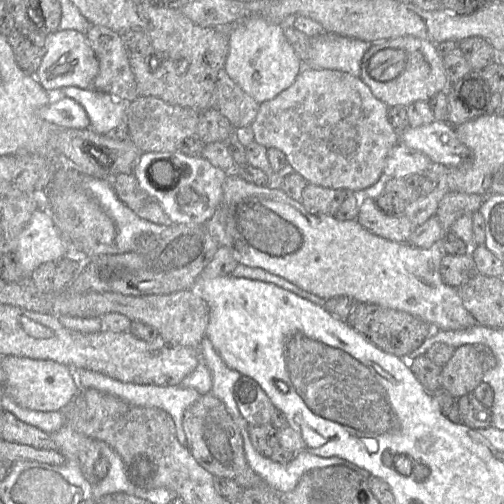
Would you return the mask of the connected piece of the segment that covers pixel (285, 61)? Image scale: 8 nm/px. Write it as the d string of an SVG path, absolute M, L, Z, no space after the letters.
M259 15L242 17L228 35L229 51L224 69L229 77L258 104L271 100L292 85L303 68L303 63L284 35L280 24L268 22Z

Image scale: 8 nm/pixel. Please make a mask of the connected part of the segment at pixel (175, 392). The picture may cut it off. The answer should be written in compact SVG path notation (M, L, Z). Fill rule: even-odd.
M76 369L74 371L80 386L80 391L88 388L93 388L98 391L114 395L134 406L159 408L166 411L172 417L175 423L178 441L183 446L187 445L187 438L183 429L183 415L185 410L193 403L195 403L201 396L195 389L181 387L180 385L178 386L141 385L135 383L122 382L113 379L107 375L104 375L102 373L91 370Z

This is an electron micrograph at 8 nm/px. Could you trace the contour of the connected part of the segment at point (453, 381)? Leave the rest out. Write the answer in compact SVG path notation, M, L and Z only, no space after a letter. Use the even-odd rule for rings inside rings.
M471 344L461 345L455 348L451 358L442 366L441 387L455 398L472 393L482 382L483 368L481 355L476 347Z

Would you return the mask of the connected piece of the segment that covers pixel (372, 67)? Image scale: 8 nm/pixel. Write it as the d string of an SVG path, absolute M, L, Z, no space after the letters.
M401 36L396 38L390 38L387 40L377 40L377 42L372 43L372 45L365 52L361 60L360 78L369 87L373 95L379 100L381 100L382 102L384 102L387 106L406 106L407 107L408 105L416 101L428 102L428 100L432 96L434 96L438 92L446 91L446 89L449 86L449 80L443 65L443 57L441 57L437 52L436 45L430 41L427 41L418 37L414 37L414 36Z

